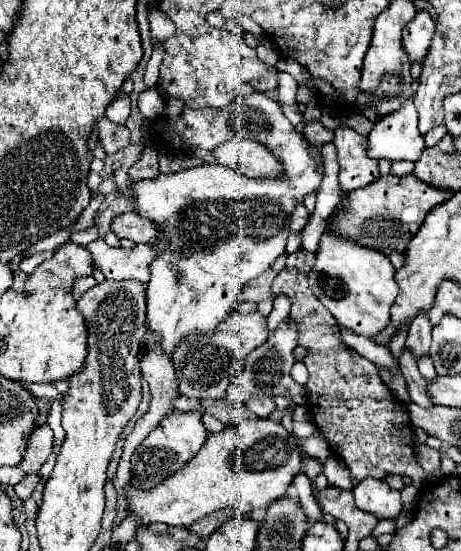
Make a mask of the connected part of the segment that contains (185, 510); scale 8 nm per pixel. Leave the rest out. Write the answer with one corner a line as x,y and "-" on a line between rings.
245,419
235,427
211,433
187,467
159,483
159,487
153,487
151,491
129,487
129,511
139,515
141,525
161,521
179,527
189,527
201,517
225,507
249,515
255,509
267,509
273,501
281,499
301,467
303,453
297,439
287,433
281,423
273,419

